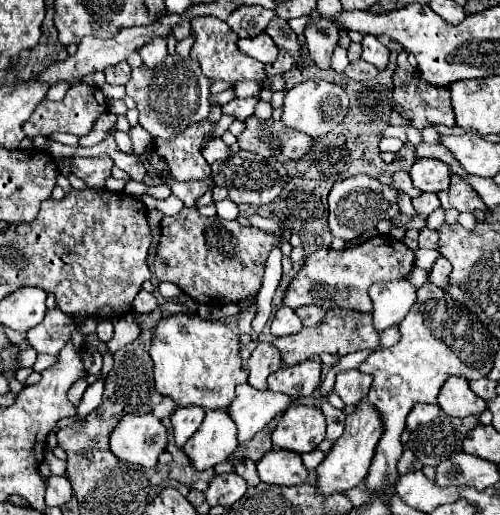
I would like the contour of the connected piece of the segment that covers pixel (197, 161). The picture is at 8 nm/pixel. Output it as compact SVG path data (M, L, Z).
M204 120L180 132L170 142L158 142L158 154L166 158L174 180L202 180L210 176L210 164L200 152L204 134L208 132L212 132L212 124Z

